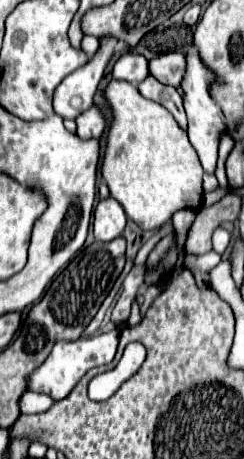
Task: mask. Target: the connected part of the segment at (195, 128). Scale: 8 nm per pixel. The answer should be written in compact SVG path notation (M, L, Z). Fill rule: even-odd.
M192 49L186 55L186 77L182 81L184 109L186 109L186 115L188 115L188 137L190 137L190 143L200 157L200 163L202 163L204 171L214 175L218 161L218 135L222 131L226 131L226 125L224 125L224 119L222 119L222 113L220 113L218 105L212 101L212 97L208 93L208 83L212 79L214 79L214 75L204 67L204 63L198 57L198 51Z

